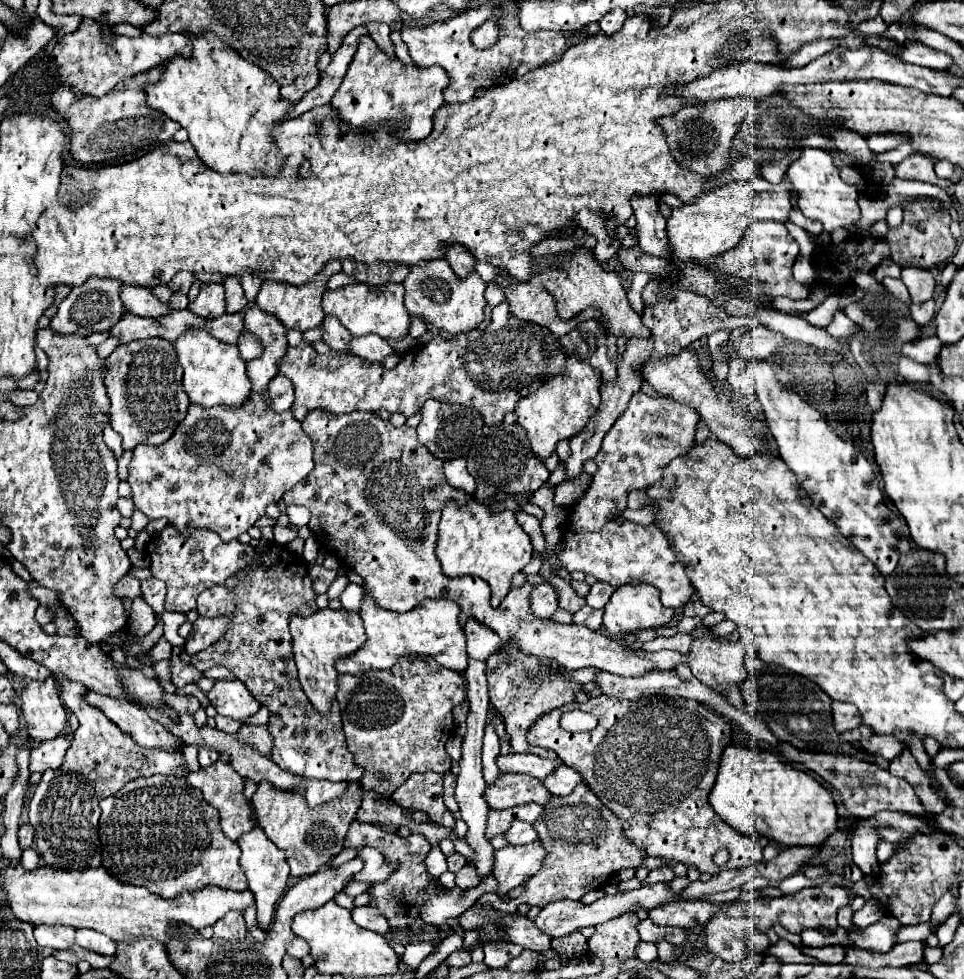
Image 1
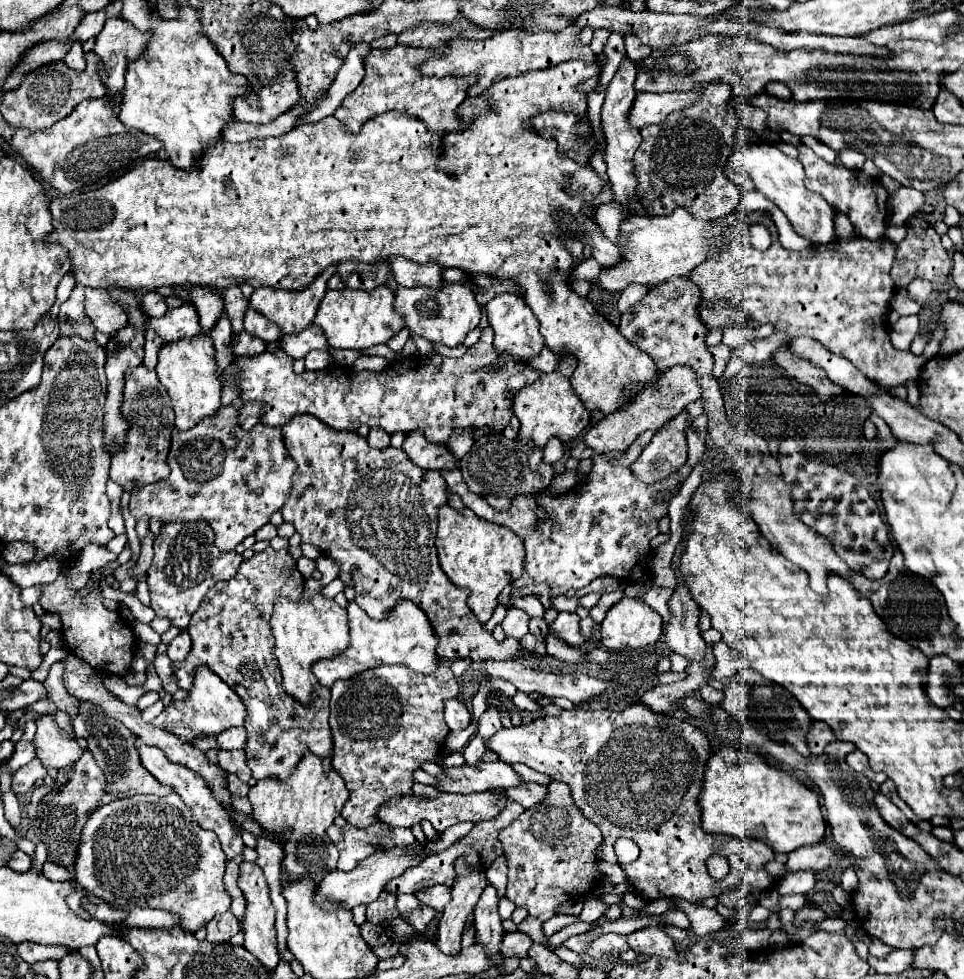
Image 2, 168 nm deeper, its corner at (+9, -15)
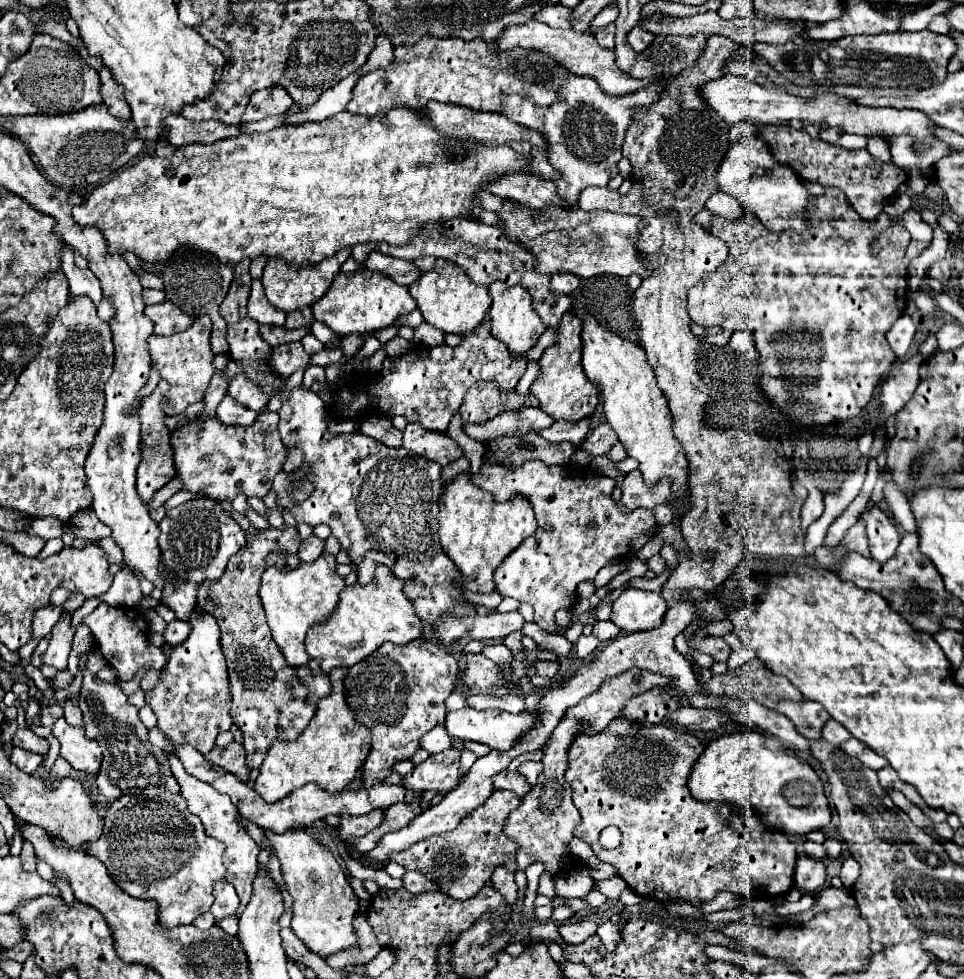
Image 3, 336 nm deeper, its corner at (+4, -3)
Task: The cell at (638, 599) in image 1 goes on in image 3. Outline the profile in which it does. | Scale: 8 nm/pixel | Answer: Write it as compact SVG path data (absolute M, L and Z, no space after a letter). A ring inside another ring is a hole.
M627 589L615 603L611 621L625 633L635 633L641 629L653 629L661 625L667 611L667 601L661 593Z

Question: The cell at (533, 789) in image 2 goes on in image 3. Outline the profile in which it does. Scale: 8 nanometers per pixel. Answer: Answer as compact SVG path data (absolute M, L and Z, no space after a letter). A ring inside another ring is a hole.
M503 769L501 773L493 775L493 787L509 789L519 797L525 797L531 791L529 783L525 783L525 779L521 779L521 775L517 775L517 771L509 771L509 769Z

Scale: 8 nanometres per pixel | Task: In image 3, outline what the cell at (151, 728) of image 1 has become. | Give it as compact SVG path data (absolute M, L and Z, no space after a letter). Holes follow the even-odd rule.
M171 755L169 757L169 767L175 775L175 779L179 781L181 785L181 795L187 799L187 807L193 815L197 815L205 827L205 833L209 837L215 837L219 839L221 843L225 843L225 853L223 853L223 863L227 867L227 879L235 885L237 889L237 895L241 899L241 905L237 909L237 917L241 917L241 913L245 911L245 905L249 903L251 899L251 893L253 893L253 881L257 877L257 871L259 871L259 861L257 861L257 855L259 855L259 845L249 837L249 833L239 825L237 821L237 807L231 803L231 799L227 795L221 795L217 793L213 787L209 787L207 783L195 779L193 775L189 775L185 771L185 767L181 767L181 761Z

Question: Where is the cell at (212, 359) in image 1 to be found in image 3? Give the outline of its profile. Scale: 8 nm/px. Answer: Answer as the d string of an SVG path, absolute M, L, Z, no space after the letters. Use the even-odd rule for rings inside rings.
M199 315L193 319L193 325L177 335L171 337L157 337L151 335L147 339L149 343L149 355L151 363L157 367L161 379L167 379L169 391L165 395L167 415L179 415L183 413L191 403L197 403L203 399L205 389L209 387L209 379L215 373L213 369L213 351L209 347L209 331L211 331L211 319L207 315Z

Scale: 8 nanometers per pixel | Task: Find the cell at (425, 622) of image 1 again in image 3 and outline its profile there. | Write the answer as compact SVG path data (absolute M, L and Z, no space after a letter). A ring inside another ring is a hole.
M377 565L371 583L345 585L345 591L341 591L339 603L331 617L309 627L305 649L311 659L321 661L323 673L329 673L335 667L351 667L359 663L385 641L405 645L413 639L419 639L421 631L421 619L417 619L413 603L409 603L405 597L403 583L389 571L389 567Z

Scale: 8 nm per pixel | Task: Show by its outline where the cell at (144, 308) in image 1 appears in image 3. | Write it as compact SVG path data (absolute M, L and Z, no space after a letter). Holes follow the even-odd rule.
M63 247L59 257L61 257L61 271L65 273L65 277L69 281L71 295L87 295L89 299L93 299L95 305L101 303L103 291L101 291L101 283L97 283L97 277L93 275L93 271L75 267L71 247Z

